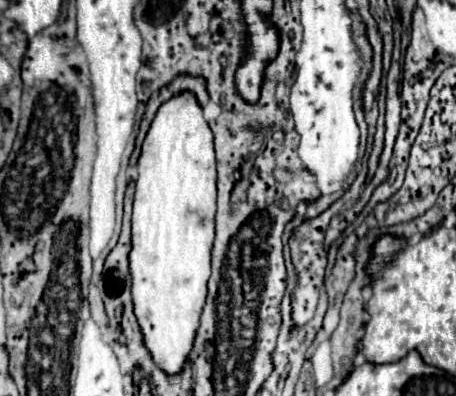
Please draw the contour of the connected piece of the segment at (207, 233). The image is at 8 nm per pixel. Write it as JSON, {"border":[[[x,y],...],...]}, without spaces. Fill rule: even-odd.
{"border":[[[180,92],[162,102],[142,142],[138,158],[138,180],[132,204],[132,250],[128,254],[132,274],[132,304],[144,346],[154,364],[168,376],[180,374],[194,346],[200,314],[208,296],[210,254],[214,244],[216,214],[216,160],[212,130],[192,92]]]}

